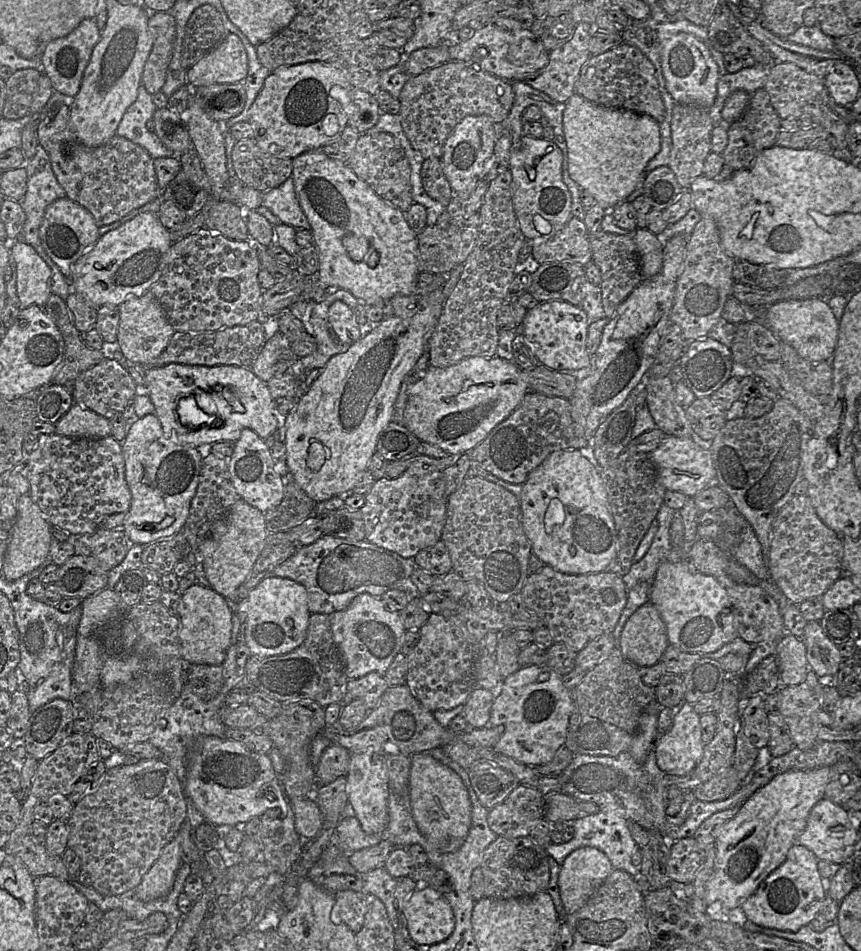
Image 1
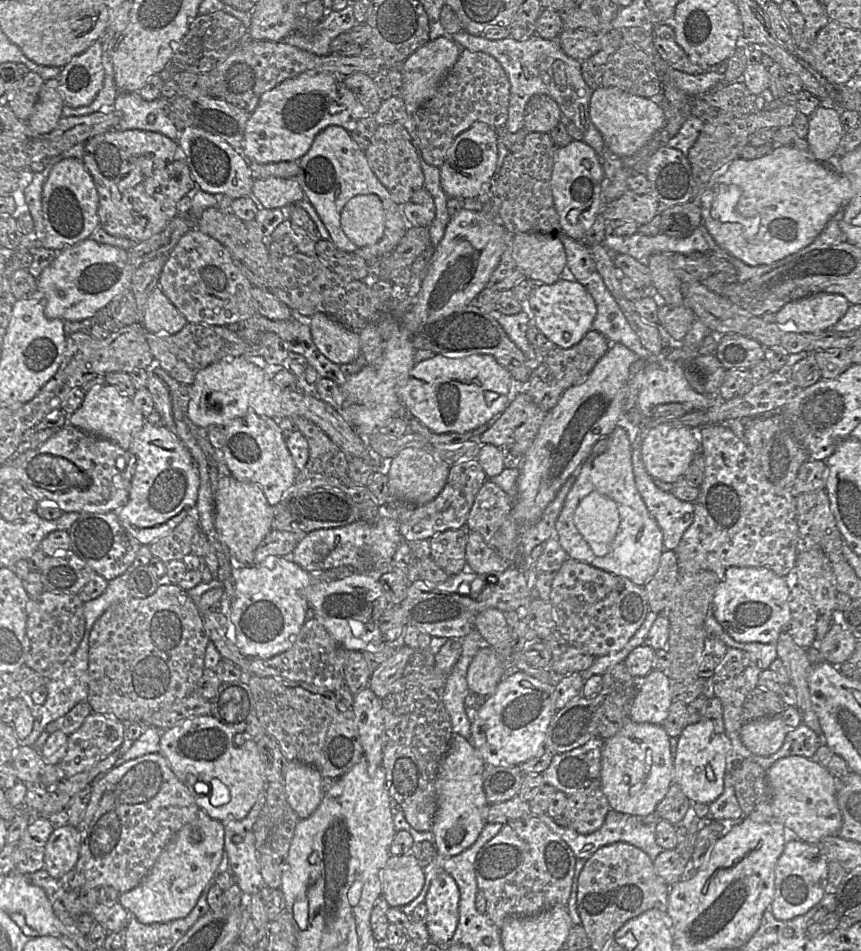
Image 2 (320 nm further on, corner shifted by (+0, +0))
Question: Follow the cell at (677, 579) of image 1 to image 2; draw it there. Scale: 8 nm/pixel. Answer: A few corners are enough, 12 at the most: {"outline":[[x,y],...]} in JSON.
{"outline":[[729,567],[711,613],[737,642],[776,643],[790,587],[766,567]]}

